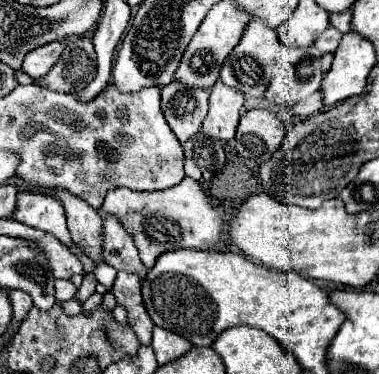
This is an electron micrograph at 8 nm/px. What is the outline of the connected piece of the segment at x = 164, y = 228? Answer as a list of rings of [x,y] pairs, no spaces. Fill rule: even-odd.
[[[184,177],[182,183],[162,189],[162,191],[132,191],[132,189],[112,189],[108,191],[104,213],[112,213],[124,223],[128,233],[140,251],[140,259],[146,269],[150,269],[158,255],[174,249],[216,249],[222,233],[228,225],[228,217],[220,205],[214,205],[208,193],[194,179]]]

